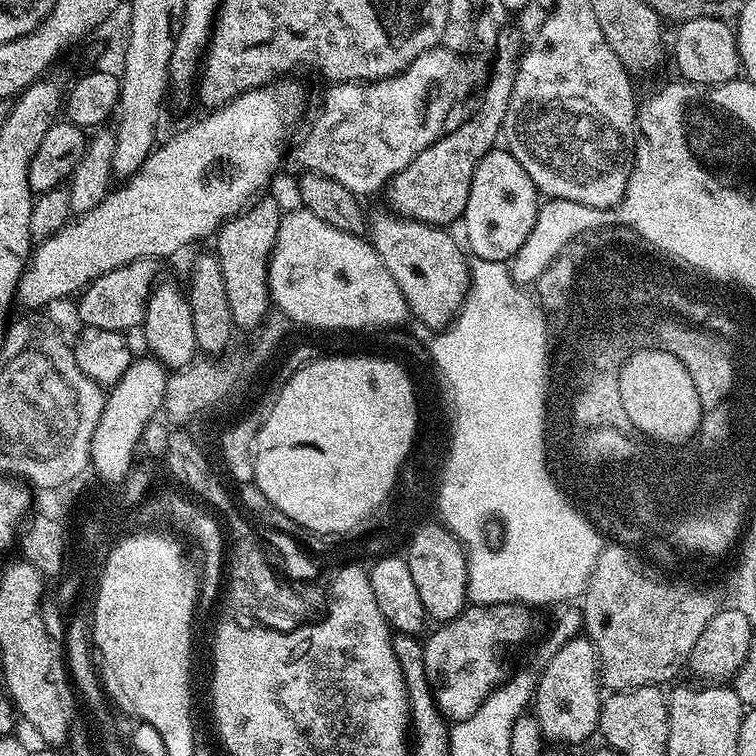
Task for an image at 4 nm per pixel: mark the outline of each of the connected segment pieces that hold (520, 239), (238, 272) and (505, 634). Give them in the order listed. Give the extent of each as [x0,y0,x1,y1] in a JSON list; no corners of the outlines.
[[462,147,541,261],[214,195,282,329],[423,604,532,724]]

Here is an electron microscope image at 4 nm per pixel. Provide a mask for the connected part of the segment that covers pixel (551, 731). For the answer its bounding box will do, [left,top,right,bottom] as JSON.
[534,635,602,745]

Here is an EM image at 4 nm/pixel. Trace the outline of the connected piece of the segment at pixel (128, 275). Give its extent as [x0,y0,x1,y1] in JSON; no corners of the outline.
[76,258,158,333]

